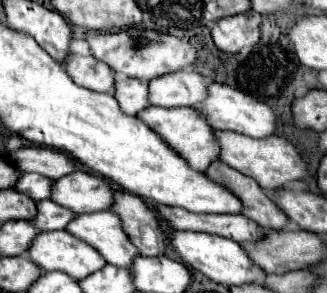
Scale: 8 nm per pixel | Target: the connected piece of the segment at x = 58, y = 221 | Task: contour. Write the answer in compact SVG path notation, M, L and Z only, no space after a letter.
M40 200L38 214L32 220L32 224L36 224L36 228L40 228L40 232L64 230L72 218L74 218L74 212L70 212L68 208L62 208L58 204L54 204L52 200Z

